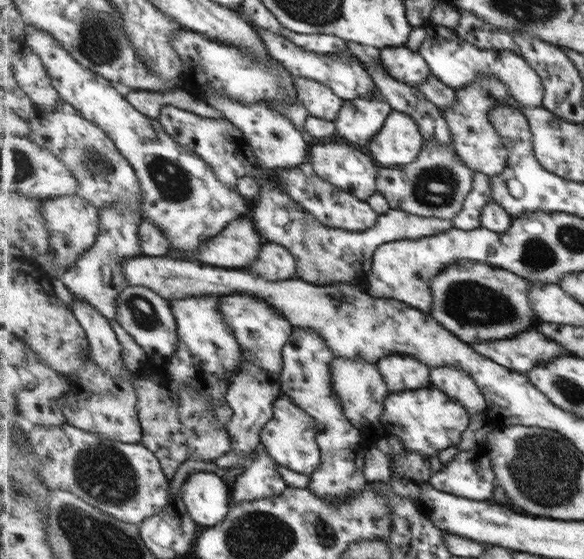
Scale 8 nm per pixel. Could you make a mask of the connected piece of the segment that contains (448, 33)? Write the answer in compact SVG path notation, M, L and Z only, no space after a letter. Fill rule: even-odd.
M432 25L420 45L419 53L428 63L434 77L453 87L455 90L466 87L482 77L498 77L510 90L510 93L524 105L540 107L545 101L545 82L530 66L524 57L512 50L485 50L461 39L456 30L440 25Z

